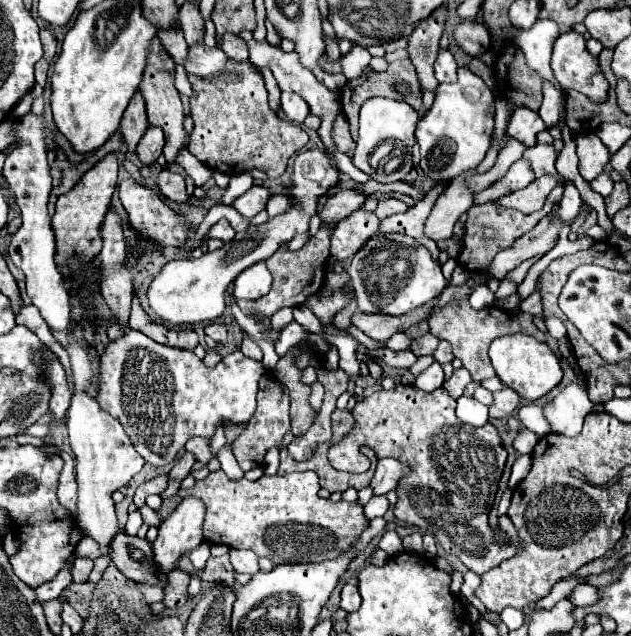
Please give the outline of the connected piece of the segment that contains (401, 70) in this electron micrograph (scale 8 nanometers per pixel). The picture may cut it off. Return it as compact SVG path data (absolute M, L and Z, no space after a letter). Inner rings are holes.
M402 59L402 61L394 61L388 65L386 71L378 73L370 67L364 69L364 73L356 79L348 79L348 83L340 89L340 105L342 105L342 113L346 115L348 123L350 123L350 133L354 139L358 139L358 111L362 107L364 101L372 99L372 97L386 97L386 99L396 99L396 101L404 101L408 103L412 109L422 109L422 93L420 93L420 83L416 77L416 71L410 63L410 59Z

